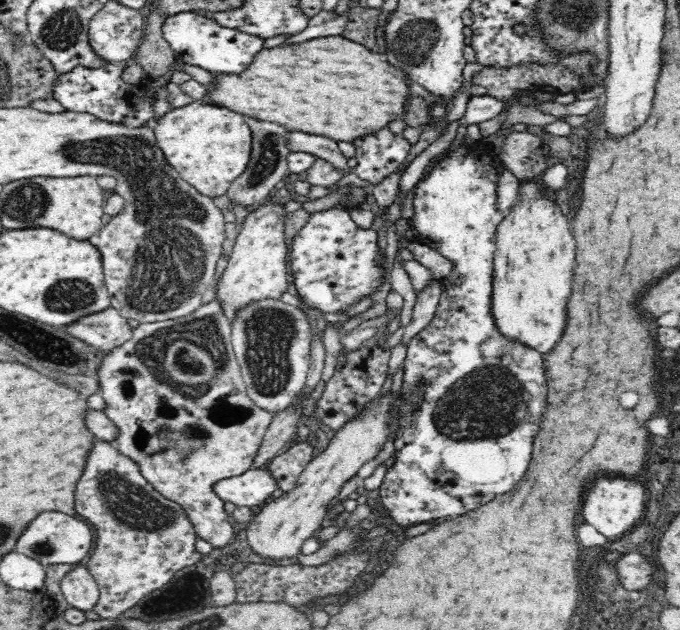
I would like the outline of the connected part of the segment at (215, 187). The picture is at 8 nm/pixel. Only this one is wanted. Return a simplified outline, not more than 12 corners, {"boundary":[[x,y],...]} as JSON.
{"boundary":[[195,100],[155,127],[174,170],[224,196],[252,158],[244,116]]}

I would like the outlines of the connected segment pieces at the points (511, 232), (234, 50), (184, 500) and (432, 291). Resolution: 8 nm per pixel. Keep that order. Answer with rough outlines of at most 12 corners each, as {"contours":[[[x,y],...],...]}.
{"contours":[[[521,183],[498,226],[490,313],[548,354],[577,265],[568,220]],[[193,11],[163,33],[179,59],[242,74],[262,39]],[[223,298],[98,369],[115,444],[213,548],[273,413]],[[434,283],[417,297],[400,342],[406,347],[434,320],[441,287]]]}

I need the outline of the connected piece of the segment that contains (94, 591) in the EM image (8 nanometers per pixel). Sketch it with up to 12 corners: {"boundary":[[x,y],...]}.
{"boundary":[[83,564],[62,579],[69,607],[95,610],[98,583]]}

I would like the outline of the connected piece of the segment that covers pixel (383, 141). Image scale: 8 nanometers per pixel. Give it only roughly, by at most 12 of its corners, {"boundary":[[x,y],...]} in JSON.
{"boundary":[[388,130],[359,138],[354,172],[382,182],[410,154]]}

